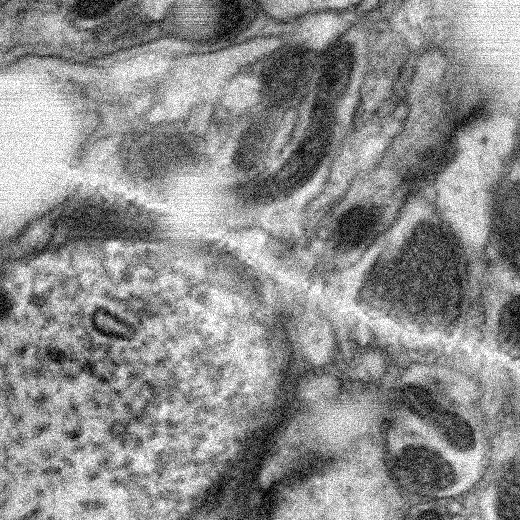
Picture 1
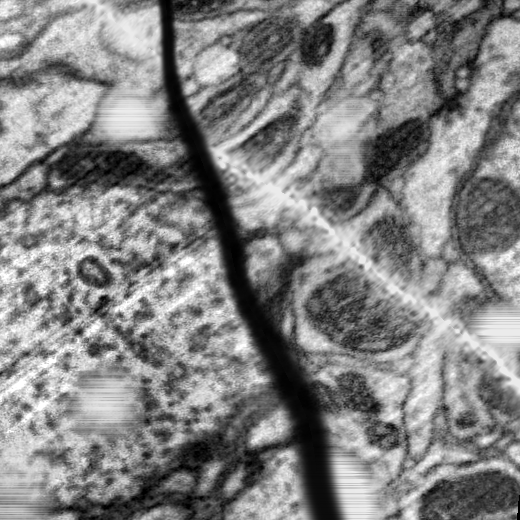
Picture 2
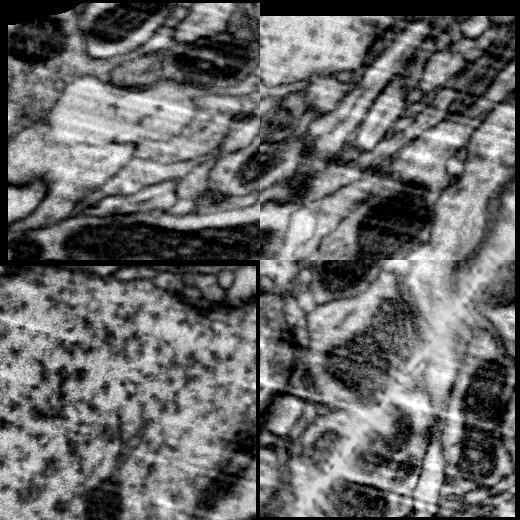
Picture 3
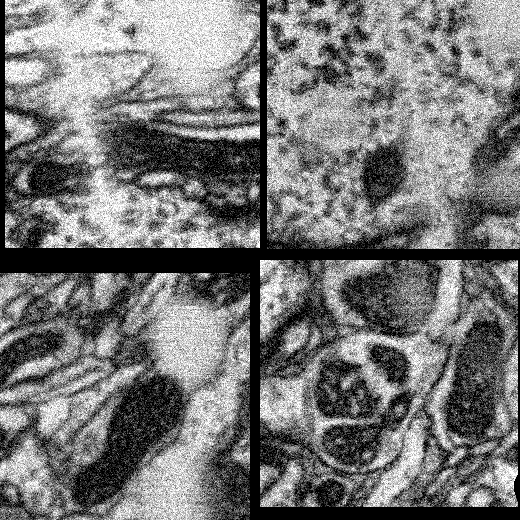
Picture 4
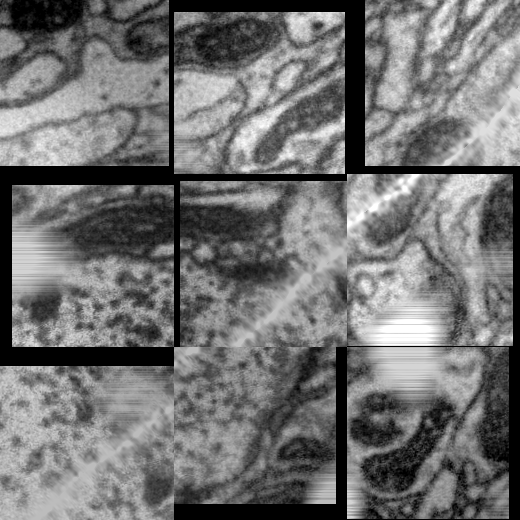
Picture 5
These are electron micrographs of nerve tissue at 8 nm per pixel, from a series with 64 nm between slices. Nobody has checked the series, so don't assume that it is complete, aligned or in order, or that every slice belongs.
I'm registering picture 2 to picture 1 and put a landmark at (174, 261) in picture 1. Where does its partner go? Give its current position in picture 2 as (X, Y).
(178, 214)

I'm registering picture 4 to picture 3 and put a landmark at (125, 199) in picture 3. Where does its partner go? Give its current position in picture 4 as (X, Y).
(143, 108)

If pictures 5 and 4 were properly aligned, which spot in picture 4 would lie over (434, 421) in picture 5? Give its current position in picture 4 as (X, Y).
(399, 398)

